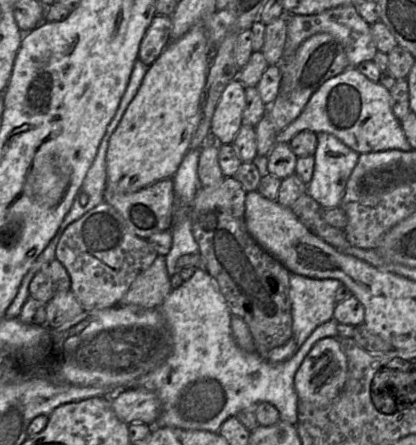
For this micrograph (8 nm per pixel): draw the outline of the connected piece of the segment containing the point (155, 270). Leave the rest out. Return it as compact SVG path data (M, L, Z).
M157 256L145 271L140 273L118 305L133 305L144 309L159 309L172 291L166 258Z

